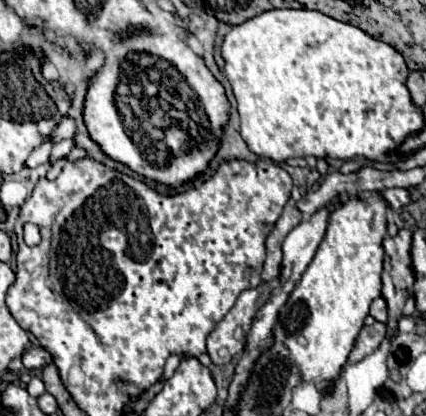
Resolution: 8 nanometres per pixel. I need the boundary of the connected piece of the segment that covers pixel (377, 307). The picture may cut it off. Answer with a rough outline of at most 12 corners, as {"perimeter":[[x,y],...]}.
{"perimeter":[[383,297],[371,303],[369,315],[379,323],[387,321]]}

